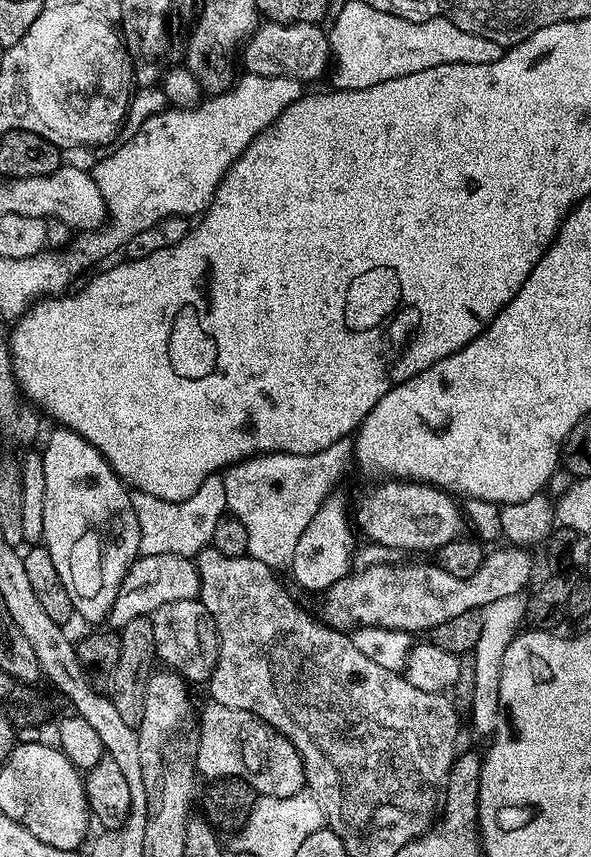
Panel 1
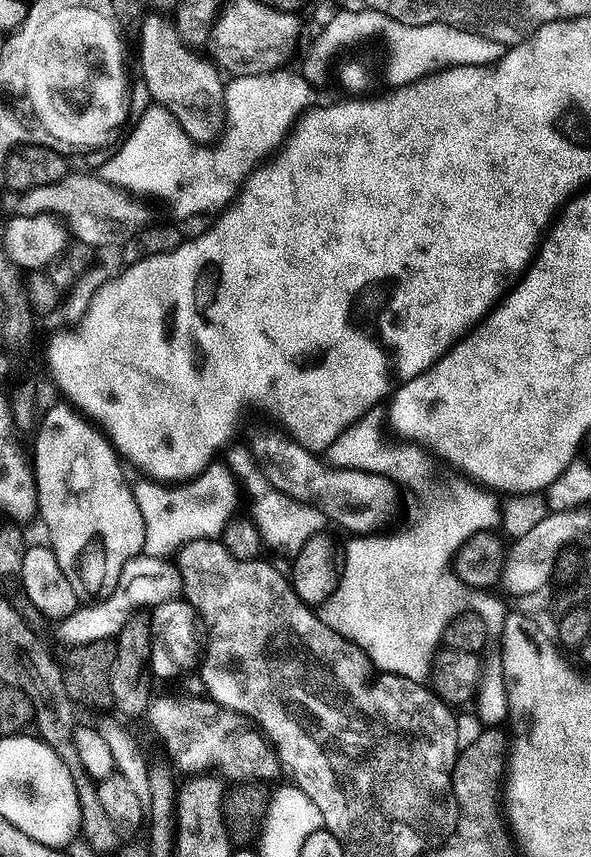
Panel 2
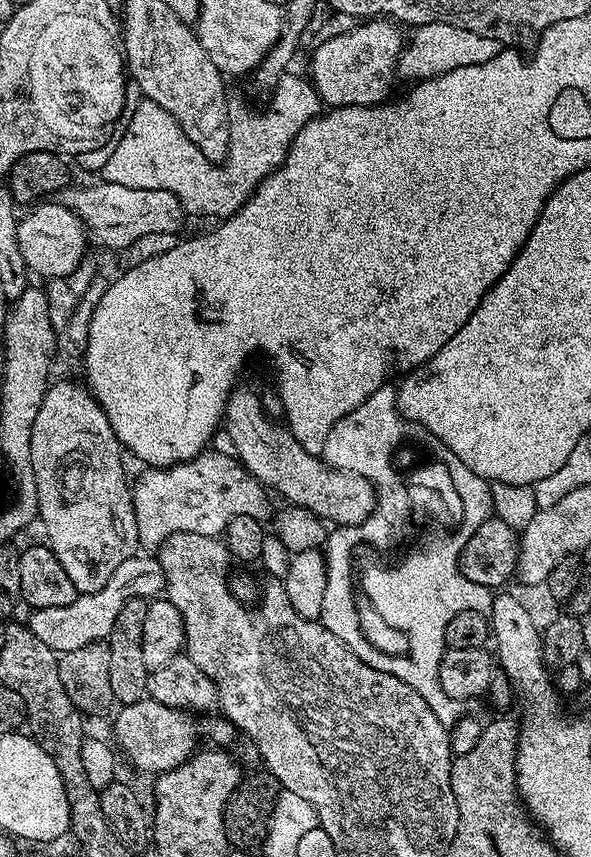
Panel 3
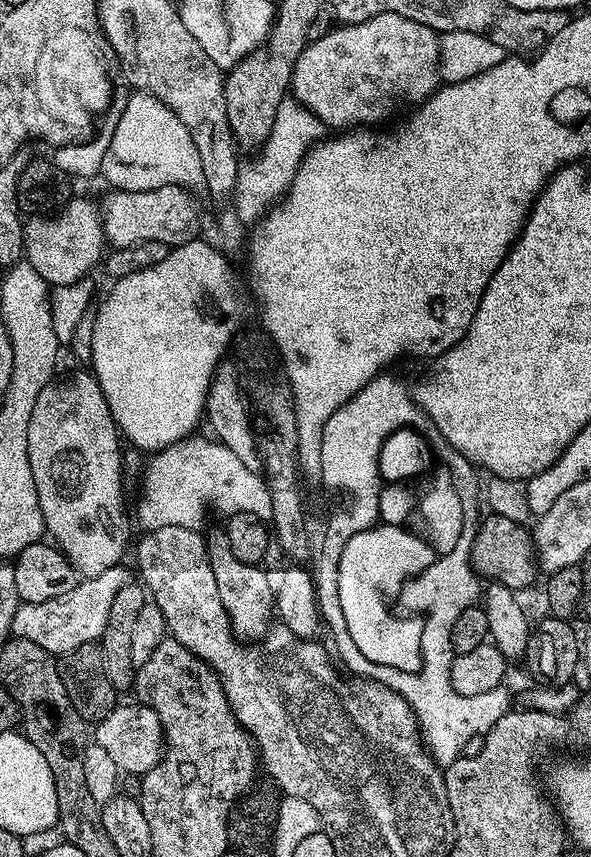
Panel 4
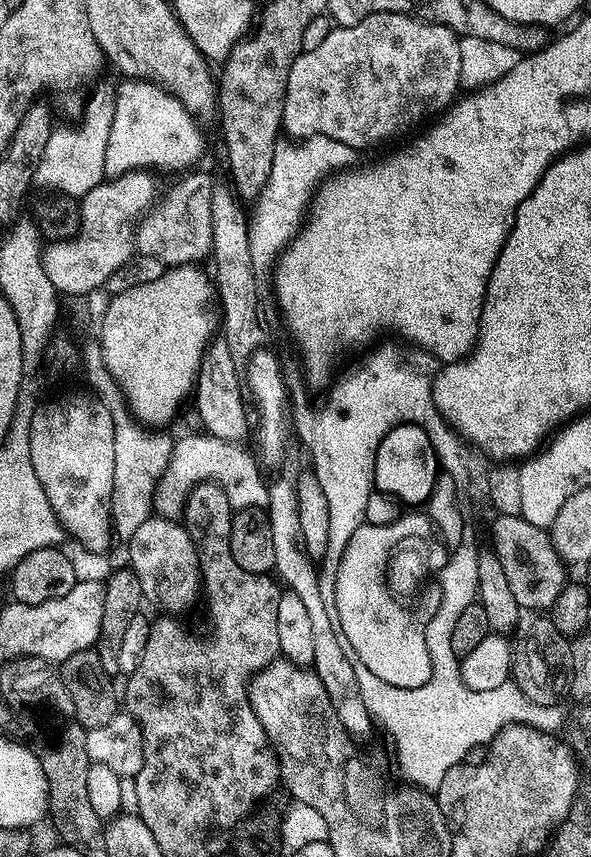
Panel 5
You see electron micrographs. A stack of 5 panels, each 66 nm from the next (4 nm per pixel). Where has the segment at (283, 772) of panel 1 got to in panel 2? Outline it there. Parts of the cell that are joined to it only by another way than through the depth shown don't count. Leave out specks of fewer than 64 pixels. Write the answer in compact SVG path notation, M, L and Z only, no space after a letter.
M157 695L148 705L146 720L152 723L161 740L168 744L177 769L180 767L188 772L184 774L213 772L228 782L269 782L282 772L276 749L257 725L241 712L224 708L200 696Z

